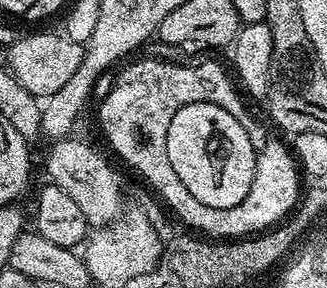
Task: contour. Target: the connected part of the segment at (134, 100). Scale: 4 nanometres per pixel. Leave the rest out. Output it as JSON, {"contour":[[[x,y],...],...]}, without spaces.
{"contour":[[[147,58],[144,62],[135,62],[132,66],[124,65],[111,91],[103,98],[99,106],[99,122],[103,125],[103,134],[107,142],[119,153],[119,158],[127,166],[132,166],[149,185],[154,197],[180,223],[184,222],[192,231],[215,240],[238,240],[266,232],[276,224],[282,223],[295,209],[300,199],[301,170],[296,159],[290,153],[283,154],[279,162],[258,163],[255,179],[249,188],[249,196],[233,208],[214,210],[189,192],[185,184],[173,172],[167,155],[167,133],[173,116],[185,104],[208,102],[225,108],[238,122],[246,123],[251,110],[243,103],[244,95],[237,89],[232,75],[222,70],[215,62],[199,62],[196,66],[178,66],[175,62],[158,62]]]}

